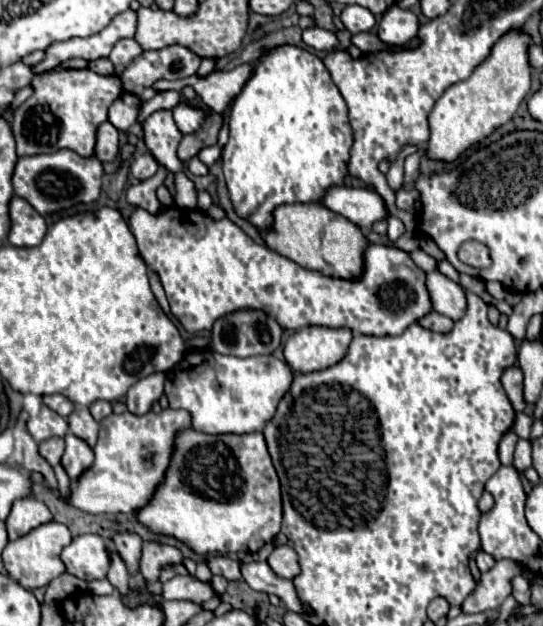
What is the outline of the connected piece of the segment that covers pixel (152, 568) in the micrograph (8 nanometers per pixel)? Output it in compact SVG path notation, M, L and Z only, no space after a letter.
M143 543L143 557L141 557L141 575L147 581L147 589L155 595L161 595L163 583L159 581L161 571L167 565L181 563L181 551L169 545L157 545L157 543Z

